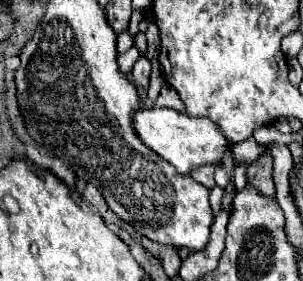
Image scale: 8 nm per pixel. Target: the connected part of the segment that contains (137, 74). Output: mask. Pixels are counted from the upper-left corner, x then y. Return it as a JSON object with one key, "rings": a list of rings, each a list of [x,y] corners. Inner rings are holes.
{"rings":[[[140,57],[132,69],[132,79],[136,85],[142,85],[142,87],[148,87],[148,81],[150,81],[150,61],[146,57]]]}

